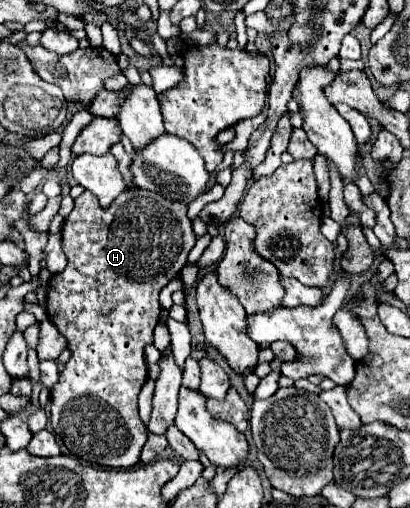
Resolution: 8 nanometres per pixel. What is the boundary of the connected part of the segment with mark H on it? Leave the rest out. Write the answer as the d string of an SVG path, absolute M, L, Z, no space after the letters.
M134 188L134 190L126 190L122 192L110 208L100 208L96 196L92 196L88 190L84 190L76 200L74 200L74 210L70 212L70 216L64 222L64 230L62 230L62 248L64 254L68 258L68 266L60 272L54 274L48 282L48 296L46 296L46 312L48 318L56 324L56 328L60 330L60 334L66 336L68 340L68 348L72 350L70 360L66 362L64 370L60 372L60 380L58 384L50 390L50 402L52 402L52 410L50 410L50 422L54 432L62 438L62 442L66 444L66 448L76 456L86 460L92 466L104 466L104 468L132 468L140 462L140 452L148 440L148 432L144 422L138 416L138 394L148 378L148 366L144 360L144 346L152 342L152 332L154 326L158 324L158 312L160 312L160 302L158 302L158 294L160 290L174 278L180 274L180 270L186 264L188 252L192 250L192 246L196 244L194 232L192 232L192 222L186 216L186 204L180 202L170 202L164 196L156 194L156 192L148 192L142 188Z

